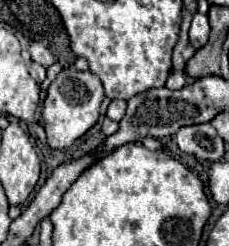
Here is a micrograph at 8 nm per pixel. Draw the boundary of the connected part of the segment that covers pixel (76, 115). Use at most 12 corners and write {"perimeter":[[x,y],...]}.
{"perimeter":[[65,68],[43,102],[51,148],[69,148],[99,118],[93,72]]}

